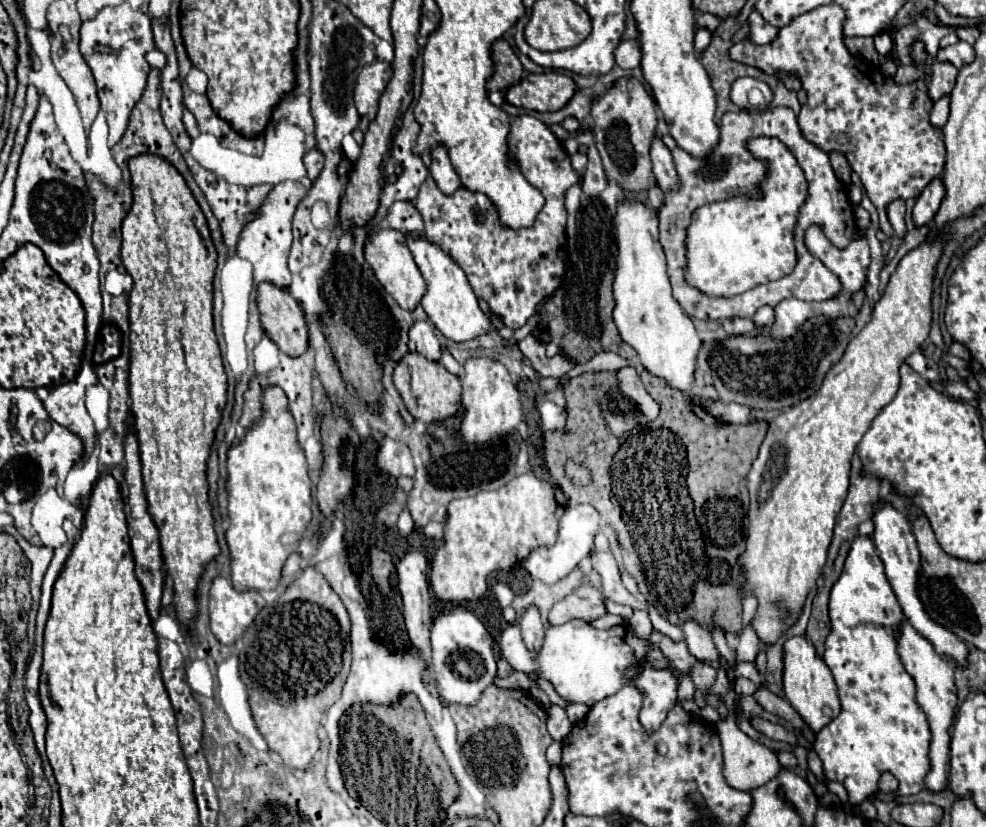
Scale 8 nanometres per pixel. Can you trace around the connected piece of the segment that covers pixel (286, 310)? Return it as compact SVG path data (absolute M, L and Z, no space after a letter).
M271 282L257 286L257 308L265 334L289 356L299 356L307 350L307 322L297 300Z

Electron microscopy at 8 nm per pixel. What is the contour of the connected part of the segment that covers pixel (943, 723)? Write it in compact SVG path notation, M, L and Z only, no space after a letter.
M905 618L899 626L899 638L897 638L897 654L901 658L905 670L915 678L917 684L917 702L919 706L927 712L929 724L931 724L931 772L927 774L925 780L925 788L939 792L945 788L947 784L947 774L945 774L945 764L949 760L949 728L953 722L953 708L957 704L957 688L953 684L953 670L947 664L947 660L943 660L943 656L939 656L933 648L933 644L923 638L913 626L911 622Z

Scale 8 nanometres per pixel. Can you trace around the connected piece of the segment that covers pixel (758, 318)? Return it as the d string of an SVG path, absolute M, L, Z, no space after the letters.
M763 306L763 308L759 308L757 312L755 312L755 316L753 316L753 322L755 322L755 326L757 328L765 328L765 326L773 326L773 322L775 322L775 310L771 308L771 306Z

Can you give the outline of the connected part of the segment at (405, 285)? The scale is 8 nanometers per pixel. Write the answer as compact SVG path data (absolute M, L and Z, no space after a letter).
M375 228L365 240L363 254L367 264L373 268L379 284L397 300L403 310L413 310L425 292L425 280L405 244L405 236L393 228Z

